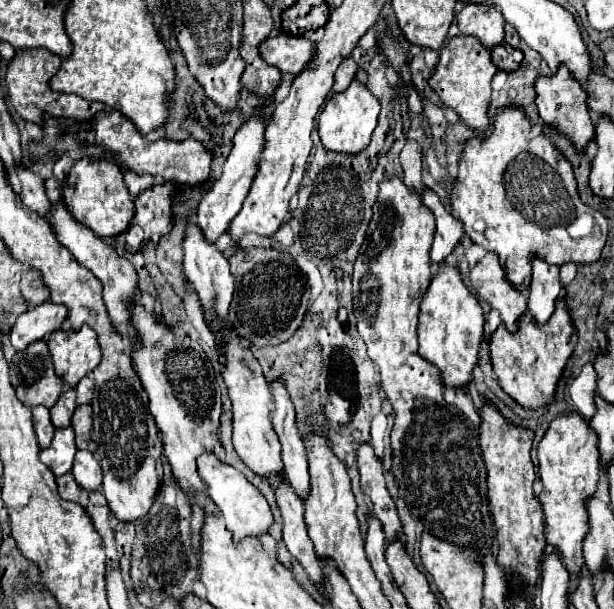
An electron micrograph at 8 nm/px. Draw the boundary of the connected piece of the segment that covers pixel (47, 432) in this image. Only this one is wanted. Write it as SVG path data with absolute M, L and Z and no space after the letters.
M34 407L32 415L34 415L34 429L38 435L38 443L42 449L46 449L50 447L52 437L54 437L54 425L50 421L50 411L46 407Z

